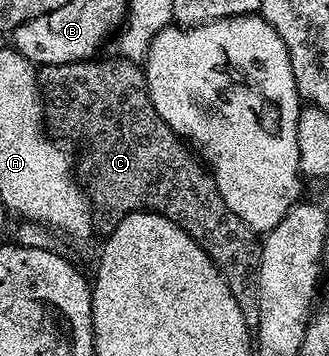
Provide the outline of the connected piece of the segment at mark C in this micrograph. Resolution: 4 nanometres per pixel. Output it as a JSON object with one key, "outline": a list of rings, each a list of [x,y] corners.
{"outline":[[[118,58],[117,61],[84,61],[82,63],[66,63],[65,65],[57,65],[56,67],[45,67],[38,72],[41,84],[41,95],[45,100],[45,119],[52,128],[56,127],[62,138],[76,139],[83,146],[83,152],[77,155],[77,178],[87,193],[88,199],[91,201],[93,208],[93,223],[96,228],[99,227],[103,233],[110,233],[115,230],[116,225],[121,222],[129,213],[134,211],[152,211],[158,215],[164,215],[169,221],[173,221],[185,233],[189,233],[189,237],[193,237],[193,241],[198,247],[205,252],[213,261],[213,265],[225,277],[225,281],[229,285],[229,289],[233,293],[233,297],[237,297],[237,305],[241,305],[241,313],[245,317],[247,326],[255,329],[258,325],[258,283],[259,277],[253,277],[253,273],[249,269],[253,269],[253,265],[259,265],[261,239],[256,232],[251,230],[249,225],[245,225],[245,221],[241,221],[241,217],[237,217],[237,213],[233,213],[233,209],[229,209],[229,205],[225,205],[225,197],[221,197],[221,193],[215,184],[215,178],[210,170],[197,158],[196,152],[184,140],[176,135],[173,129],[169,129],[169,125],[165,125],[165,121],[161,121],[161,117],[157,113],[157,109],[153,109],[153,101],[147,92],[147,77],[142,66],[136,62]]]}

